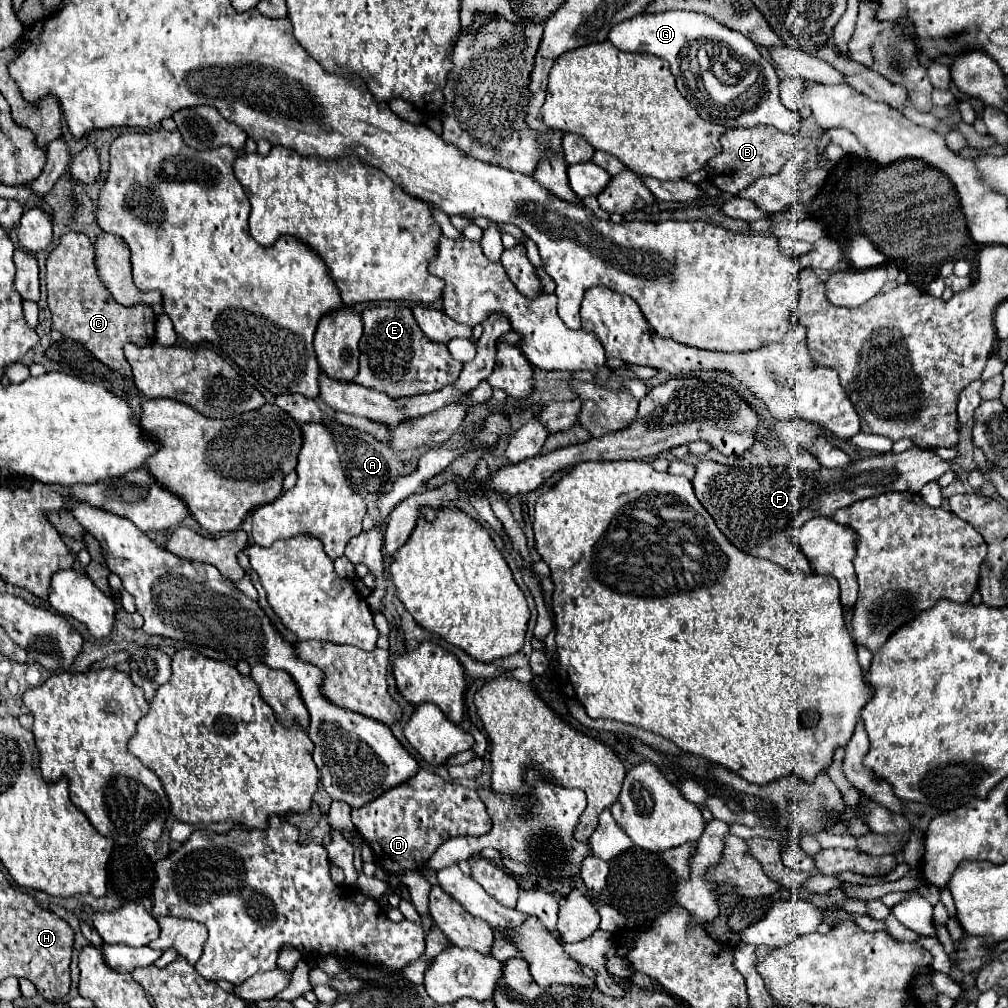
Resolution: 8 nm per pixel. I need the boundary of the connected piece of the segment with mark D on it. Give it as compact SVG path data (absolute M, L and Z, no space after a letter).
M419 769L411 781L389 789L375 801L351 811L357 833L373 847L375 861L391 873L419 871L435 849L459 835L485 835L491 831L491 819L477 791L449 783L433 771Z

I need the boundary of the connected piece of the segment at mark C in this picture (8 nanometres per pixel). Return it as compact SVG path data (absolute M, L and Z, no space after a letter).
M69 233L47 259L47 305L53 317L53 329L61 331L77 343L83 343L89 353L109 369L131 377L131 365L123 355L125 343L139 347L155 343L155 313L149 305L119 305L103 287L95 273L93 243L83 233Z

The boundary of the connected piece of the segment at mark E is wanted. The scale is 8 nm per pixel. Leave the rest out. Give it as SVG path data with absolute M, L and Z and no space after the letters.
M371 307L361 313L363 337L359 373L355 381L389 397L433 393L457 381L463 363L453 359L445 343L429 341L419 329L409 307Z

